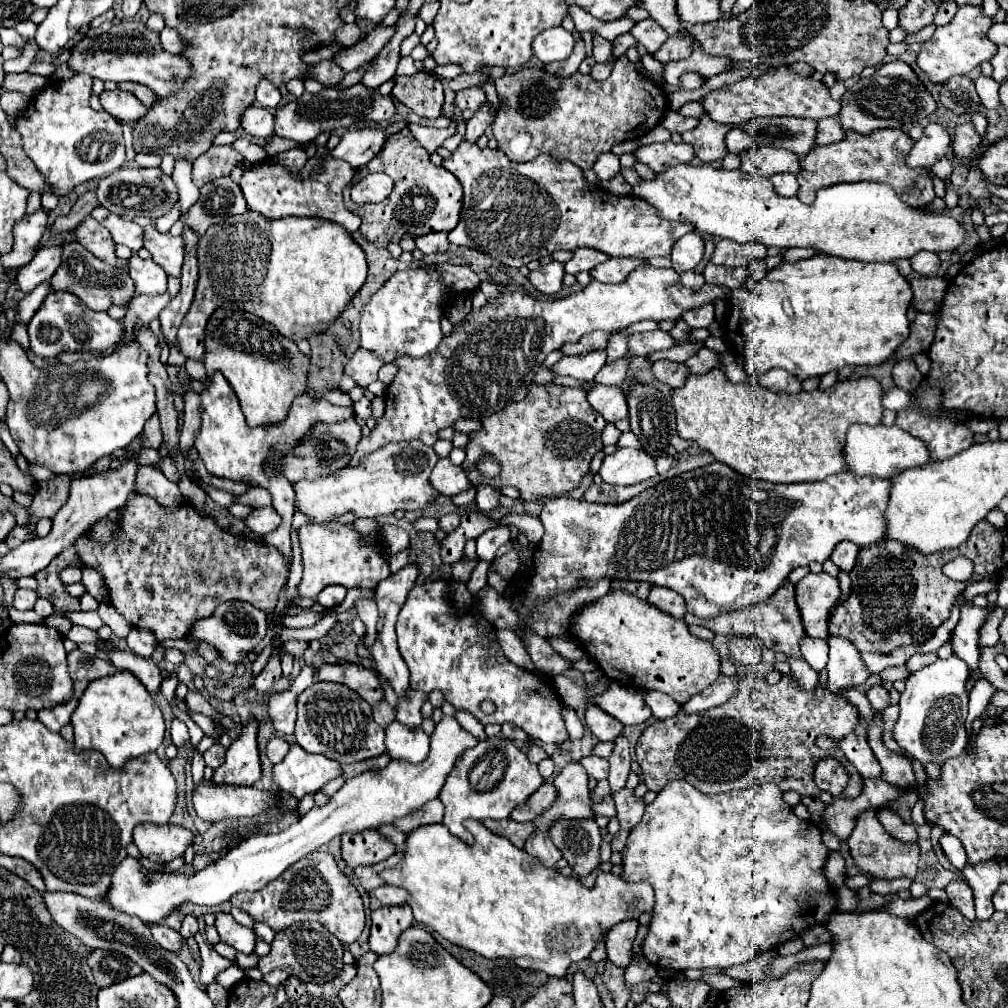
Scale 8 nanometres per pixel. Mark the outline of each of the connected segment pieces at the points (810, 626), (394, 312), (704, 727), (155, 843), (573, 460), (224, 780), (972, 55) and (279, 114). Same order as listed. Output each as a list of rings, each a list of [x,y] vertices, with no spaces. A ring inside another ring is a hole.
[[[810,572],[796,584],[796,602],[810,638],[828,638],[828,618],[840,594],[838,578],[828,572]]]
[[[436,264],[434,268],[416,266],[394,272],[384,286],[372,294],[364,304],[360,318],[360,348],[374,352],[382,362],[394,362],[396,356],[408,354],[414,358],[434,352],[444,334],[440,330],[440,320],[446,314],[446,304],[464,292],[476,292],[480,288],[480,278],[468,266]]]
[[[748,674],[740,680],[738,692],[724,702],[718,708],[700,712],[700,714],[688,714],[688,716],[678,716],[676,718],[666,718],[666,720],[656,720],[654,724],[650,724],[638,744],[636,744],[636,760],[642,768],[642,776],[644,776],[644,784],[648,786],[648,790],[658,792],[660,788],[664,788],[670,780],[686,780],[690,782],[696,790],[704,792],[704,794],[722,794],[722,792],[730,792],[730,790],[740,790],[740,788],[750,788],[754,784],[766,784],[772,782],[776,786],[780,786],[782,792],[794,790],[800,796],[816,796],[820,800],[824,800],[826,804],[830,804],[834,800],[834,796],[830,796],[828,792],[822,792],[816,784],[814,784],[814,764],[818,758],[822,756],[832,756],[836,758],[848,772],[850,782],[846,786],[846,790],[842,792],[844,798],[856,798],[862,792],[862,778],[856,772],[856,768],[844,758],[844,752],[834,746],[830,750],[822,750],[816,746],[816,738],[826,734],[832,740],[842,740],[846,734],[850,734],[856,724],[858,724],[858,708],[850,702],[846,702],[840,696],[834,696],[826,690],[822,690],[818,686],[818,690],[814,694],[802,692],[798,688],[798,682],[790,676],[782,676],[782,680],[774,686],[770,686],[762,674]]]
[[[140,824],[134,830],[134,844],[144,858],[152,862],[170,862],[184,854],[186,846],[194,840],[192,832],[176,824]]]
[[[532,384],[532,386],[528,386],[528,398],[524,398],[520,402],[512,402],[504,410],[500,410],[500,414],[492,414],[488,418],[482,418],[480,422],[482,422],[482,428],[468,434],[470,442],[464,448],[466,460],[462,462],[462,468],[468,474],[468,480],[476,488],[480,484],[488,484],[498,490],[502,490],[506,486],[514,486],[520,490],[522,500],[552,498],[552,496],[560,496],[560,494],[574,490],[580,484],[582,476],[588,474],[594,454],[604,448],[600,436],[606,426],[606,420],[600,418],[600,414],[596,410],[592,410],[592,406],[586,402],[586,392],[580,388]],[[482,454],[492,454],[502,464],[502,474],[498,478],[490,480],[476,472],[474,464],[478,462],[478,458]]]
[[[250,720],[248,726],[242,728],[238,740],[226,752],[226,762],[214,772],[212,782],[220,784],[236,784],[236,786],[252,786],[260,780],[260,758],[256,746],[256,720]]]
[[[960,6],[956,16],[952,18],[952,22],[946,26],[938,26],[934,36],[922,44],[922,50],[916,58],[916,64],[928,74],[928,78],[934,84],[944,84],[952,76],[968,74],[980,62],[990,60],[996,54],[996,44],[992,44],[986,38],[986,32],[992,24],[994,22],[990,18],[982,16],[980,6]]]
[[[362,84],[338,90],[338,88],[324,88],[318,94],[304,92],[300,98],[288,102],[286,106],[276,110],[274,116],[274,134],[282,138],[290,138],[298,144],[308,144],[320,132],[332,132],[338,128],[348,128],[358,120],[374,120],[384,122],[394,114],[392,96],[380,96],[376,90],[370,90]]]

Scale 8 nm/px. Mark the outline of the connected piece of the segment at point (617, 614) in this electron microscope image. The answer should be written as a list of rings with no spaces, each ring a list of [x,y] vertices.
[[[610,590],[606,596],[582,606],[570,618],[568,632],[584,644],[584,650],[610,680],[664,692],[680,704],[700,694],[720,674],[720,656],[708,640],[692,636],[684,620],[652,608],[652,604],[626,590]]]

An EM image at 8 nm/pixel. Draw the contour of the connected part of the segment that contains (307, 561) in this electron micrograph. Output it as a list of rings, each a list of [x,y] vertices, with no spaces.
[[[304,524],[298,530],[304,566],[304,574],[298,584],[298,596],[316,598],[320,590],[330,584],[340,584],[346,588],[376,588],[380,580],[388,578],[388,564],[384,564],[380,552],[358,546],[360,536],[362,534],[354,532],[350,524]]]

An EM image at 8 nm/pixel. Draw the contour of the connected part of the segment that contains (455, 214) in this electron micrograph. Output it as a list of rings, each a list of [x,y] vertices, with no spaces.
[[[404,128],[388,136],[384,148],[376,158],[372,158],[364,168],[356,168],[354,182],[366,176],[366,172],[384,172],[394,180],[392,194],[378,204],[354,204],[350,198],[350,188],[344,190],[344,204],[350,212],[362,216],[360,232],[374,244],[386,246],[388,242],[398,242],[402,234],[420,236],[428,232],[450,232],[460,220],[462,186],[452,176],[452,172],[442,166],[434,166],[428,160],[428,152],[414,140],[414,136]]]

